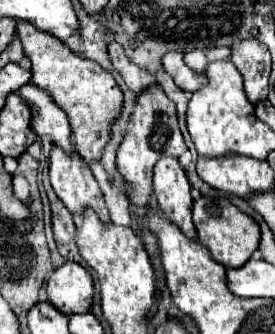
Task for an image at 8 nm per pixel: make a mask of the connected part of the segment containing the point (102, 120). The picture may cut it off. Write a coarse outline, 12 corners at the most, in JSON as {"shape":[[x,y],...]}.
{"shape":[[17,24],[31,82],[67,112],[75,150],[101,160],[123,92],[97,62]]}

